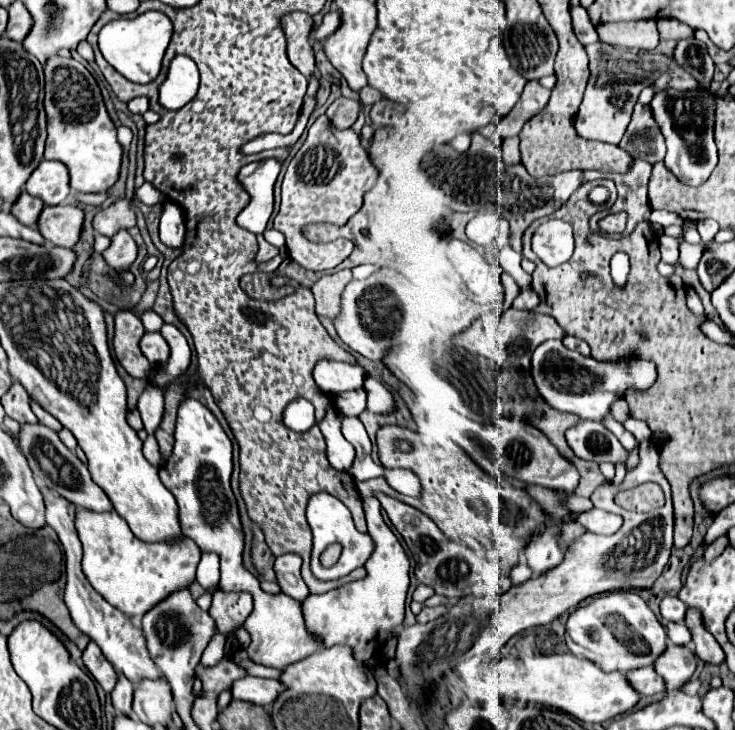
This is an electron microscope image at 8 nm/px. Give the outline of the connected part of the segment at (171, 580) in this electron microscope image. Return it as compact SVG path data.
M78 512L78 536L84 546L82 570L92 588L102 594L114 608L130 618L142 618L150 608L166 600L170 594L190 588L196 580L200 548L188 536L174 542L144 542L138 540L126 520L118 512Z

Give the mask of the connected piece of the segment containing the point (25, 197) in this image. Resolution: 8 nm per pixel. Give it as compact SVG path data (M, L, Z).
M24 192L20 198L18 198L18 204L14 204L12 208L12 214L18 218L18 222L22 222L24 226L30 226L30 228L36 228L36 222L38 222L38 216L44 208L44 202L40 198L34 198L30 196L28 192Z

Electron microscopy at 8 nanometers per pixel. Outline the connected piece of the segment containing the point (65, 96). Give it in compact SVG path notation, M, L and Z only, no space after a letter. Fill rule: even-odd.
M54 56L46 62L46 98L44 108L48 116L48 140L44 158L58 160L66 164L70 172L70 188L76 192L108 192L120 174L122 164L122 146L116 138L116 126L108 116L104 106L104 98L94 76L86 70L84 64L76 62L74 58ZM72 110L84 110L78 120L68 120ZM86 118L86 122L84 122Z

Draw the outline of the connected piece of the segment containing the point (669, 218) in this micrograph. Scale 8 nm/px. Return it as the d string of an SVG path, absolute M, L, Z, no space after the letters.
M652 210L652 218L650 218L652 224L660 224L660 226L670 226L670 224L678 224L680 218L672 212L666 212L666 210Z

